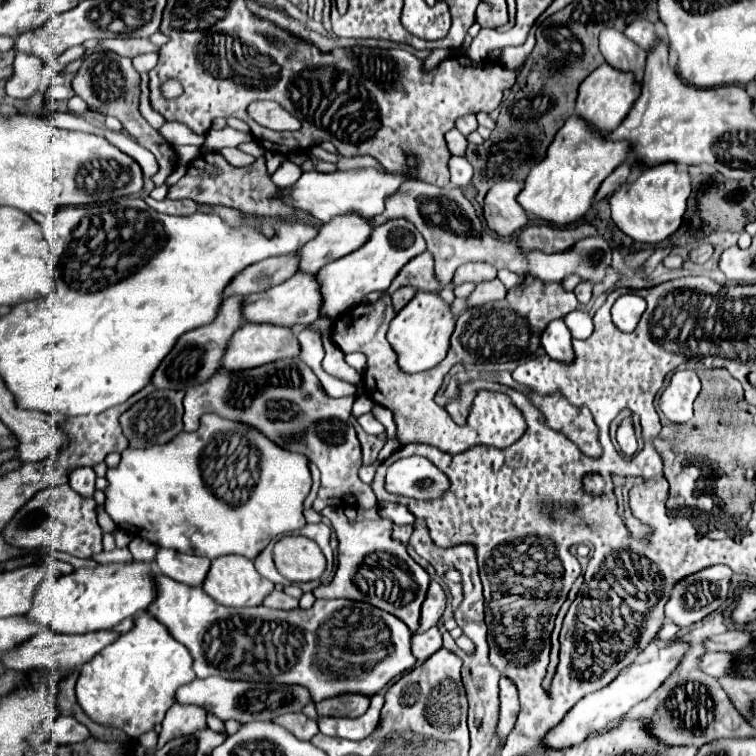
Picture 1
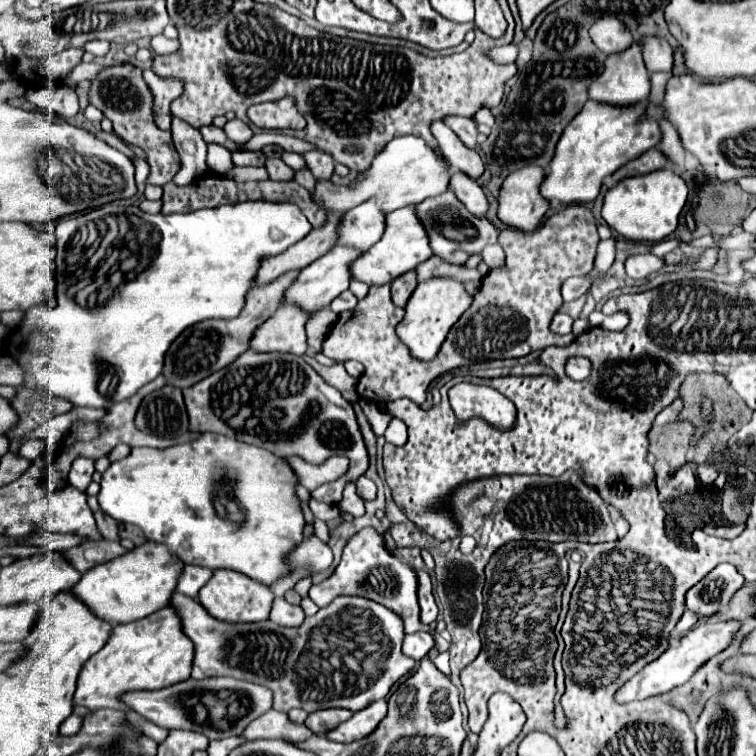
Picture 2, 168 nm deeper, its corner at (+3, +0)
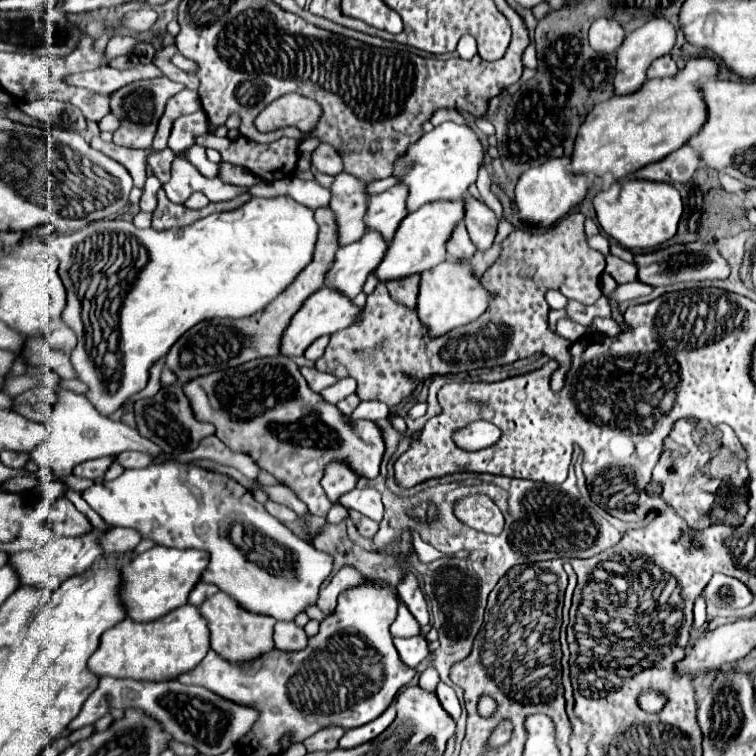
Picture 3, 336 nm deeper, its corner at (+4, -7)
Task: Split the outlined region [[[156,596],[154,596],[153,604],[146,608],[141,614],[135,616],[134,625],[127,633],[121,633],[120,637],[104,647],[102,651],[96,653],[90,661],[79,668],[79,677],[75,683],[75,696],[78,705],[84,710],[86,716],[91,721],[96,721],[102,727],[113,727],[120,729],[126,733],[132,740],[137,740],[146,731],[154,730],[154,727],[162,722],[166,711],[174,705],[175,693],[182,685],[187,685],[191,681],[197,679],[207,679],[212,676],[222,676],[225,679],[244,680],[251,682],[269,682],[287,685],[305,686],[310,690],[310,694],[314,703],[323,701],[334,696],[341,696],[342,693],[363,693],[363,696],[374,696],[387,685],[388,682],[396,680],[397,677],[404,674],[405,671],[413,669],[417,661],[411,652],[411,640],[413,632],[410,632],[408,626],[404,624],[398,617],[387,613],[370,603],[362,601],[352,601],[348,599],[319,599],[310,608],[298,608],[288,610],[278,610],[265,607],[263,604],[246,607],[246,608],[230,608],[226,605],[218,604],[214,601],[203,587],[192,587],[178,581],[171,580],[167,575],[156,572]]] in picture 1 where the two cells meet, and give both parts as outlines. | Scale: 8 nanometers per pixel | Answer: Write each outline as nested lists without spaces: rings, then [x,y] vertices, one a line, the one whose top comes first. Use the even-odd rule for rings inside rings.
[[[157,572],[155,578],[156,596],[153,604],[142,613],[154,616],[176,641],[188,649],[197,679],[222,676],[231,680],[305,686],[310,690],[313,702],[318,703],[341,696],[342,693],[377,695],[388,682],[413,669],[417,663],[411,652],[413,632],[398,617],[370,603],[316,598],[310,608],[298,606],[295,609],[278,610],[263,604],[230,608],[214,601],[201,586],[188,586]]]
[[[139,614],[127,633],[96,653],[79,668],[75,683],[78,705],[91,721],[102,727],[113,727],[137,740],[162,722],[166,711],[174,705],[175,693],[196,678],[193,658],[168,629],[154,616]]]

